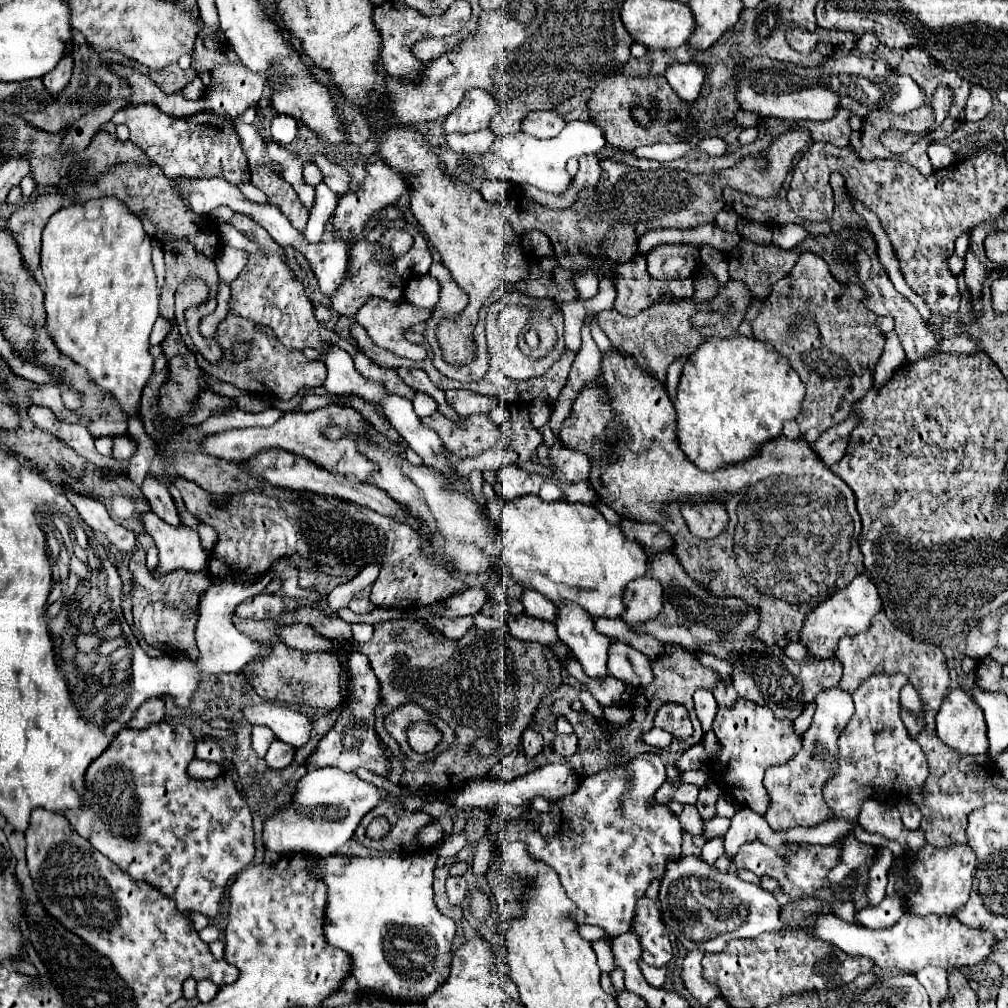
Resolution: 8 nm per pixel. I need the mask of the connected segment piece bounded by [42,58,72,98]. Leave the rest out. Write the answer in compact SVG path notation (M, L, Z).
M64 58L54 70L50 70L42 80L44 80L44 86L46 86L46 92L56 98L68 84L70 80L70 74L72 74L72 58Z

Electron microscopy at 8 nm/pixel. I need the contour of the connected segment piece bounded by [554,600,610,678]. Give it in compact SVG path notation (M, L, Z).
M556 602L556 630L558 638L572 648L576 660L582 664L584 672L590 678L602 678L608 674L606 668L606 650L610 638L598 634L594 628L594 620L586 610L574 606L574 602Z

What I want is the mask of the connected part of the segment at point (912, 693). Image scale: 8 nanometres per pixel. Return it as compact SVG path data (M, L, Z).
M906 684L902 688L902 692L900 692L900 704L906 710L910 710L910 712L920 712L920 708L922 708L922 700L920 700L918 692L910 684Z

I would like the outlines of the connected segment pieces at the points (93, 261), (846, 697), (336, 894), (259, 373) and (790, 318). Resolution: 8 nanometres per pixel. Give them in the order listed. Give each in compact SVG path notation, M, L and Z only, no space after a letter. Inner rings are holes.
M114 196L76 202L60 208L50 216L42 232L42 274L46 280L46 328L54 338L58 350L84 366L90 378L106 392L110 392L122 410L130 416L128 434L138 442L138 450L128 460L128 478L142 486L144 476L156 456L154 440L144 432L138 418L142 388L152 376L154 358L150 356L150 332L158 318L158 286L152 266L150 238L142 228L140 218Z
M832 688L816 698L816 714L810 728L802 734L802 750L782 766L772 766L764 776L764 786L770 794L770 810L762 816L774 832L792 826L818 826L830 820L830 806L822 798L826 778L838 770L838 736L854 714L854 702L848 692Z
M436 852L380 858L310 856L314 878L328 886L326 942L350 954L352 974L360 990L372 990L392 1000L422 1002L446 982L456 924L434 904L432 872L436 858Z
M226 316L226 320L218 328L218 342L224 348L226 358L220 364L208 364L208 368L204 370L222 382L234 384L240 390L248 390L260 396L264 394L264 396L292 398L302 386L322 386L326 380L326 366L322 360L306 360L302 352L284 348L270 328L258 326L250 320ZM242 340L248 340L250 350L244 360L234 362L234 346L236 342Z
M802 252L790 274L772 286L772 292L764 300L760 314L752 320L754 338L772 344L774 350L784 358L786 354L794 358L794 354L802 354L802 350L826 350L830 358L838 358L838 362L842 362L842 370L846 370L846 378L854 378L854 382L850 382L850 390L854 390L850 398L864 398L866 390L870 390L870 386L874 384L874 368L884 348L884 334L876 324L878 316L860 302L862 296L864 290L858 284L842 286L838 280L834 280L826 262L818 254Z

